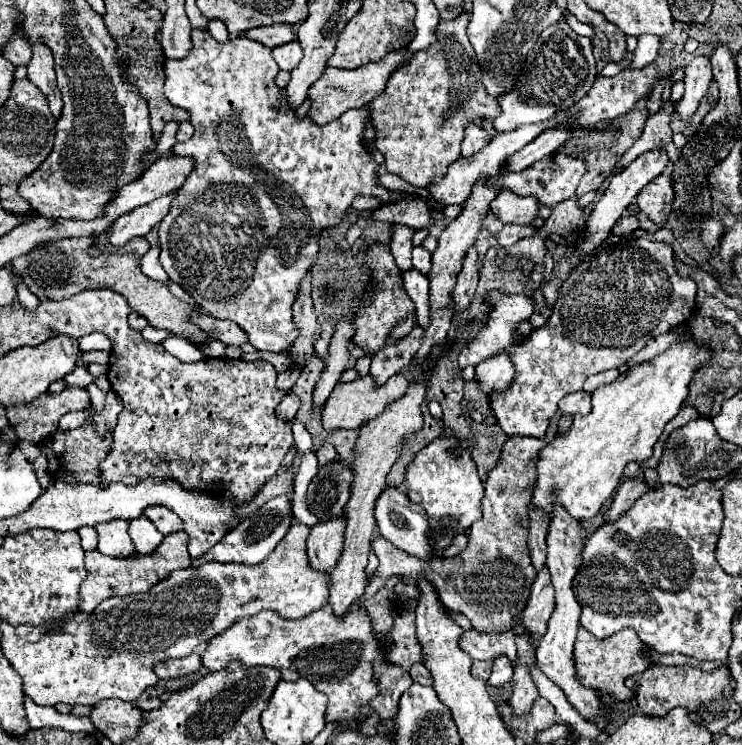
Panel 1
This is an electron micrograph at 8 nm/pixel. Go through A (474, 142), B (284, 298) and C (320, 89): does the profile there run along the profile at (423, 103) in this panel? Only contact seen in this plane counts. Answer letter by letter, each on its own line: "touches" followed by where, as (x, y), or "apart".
A: touches (463, 134)
B: touches (370, 112)
C: touches (384, 86)

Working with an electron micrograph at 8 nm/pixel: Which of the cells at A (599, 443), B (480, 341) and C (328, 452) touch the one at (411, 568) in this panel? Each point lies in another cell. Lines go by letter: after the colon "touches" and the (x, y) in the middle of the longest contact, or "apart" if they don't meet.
A: touches (535, 466)
B: touches (535, 437)
C: apart

